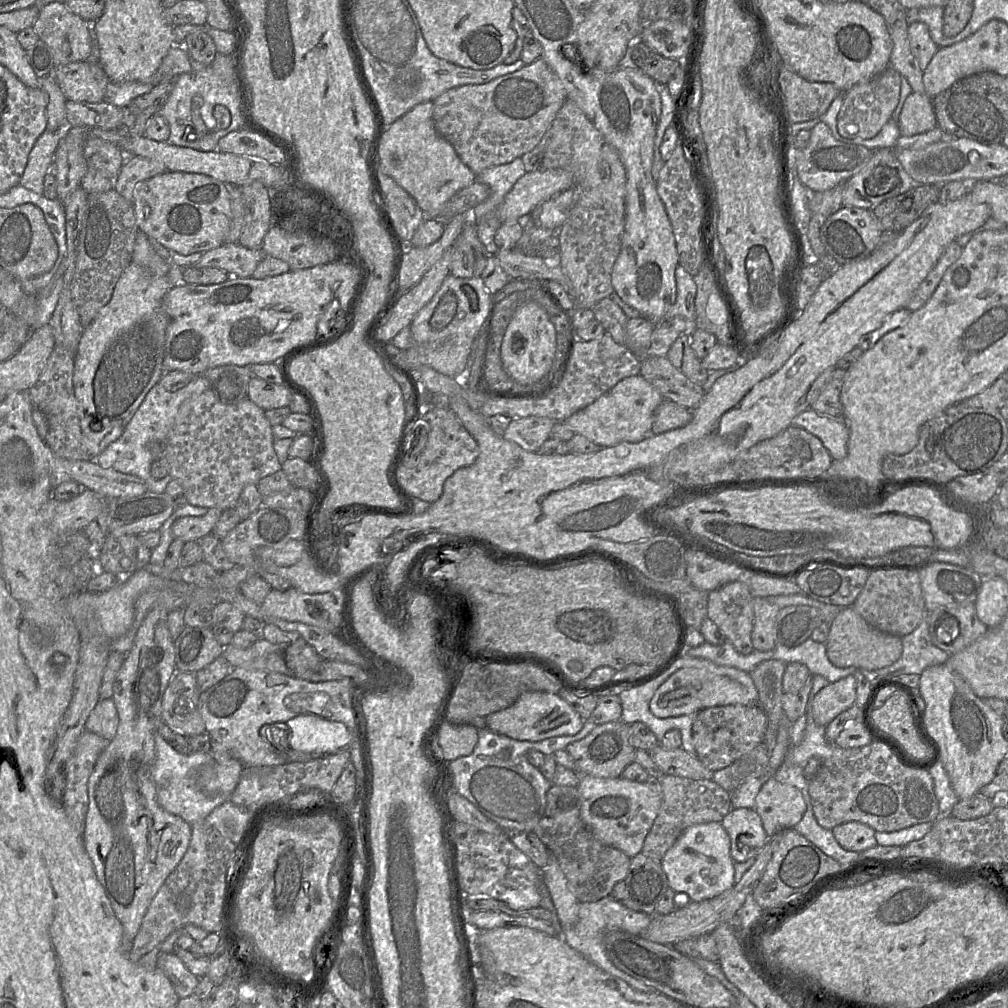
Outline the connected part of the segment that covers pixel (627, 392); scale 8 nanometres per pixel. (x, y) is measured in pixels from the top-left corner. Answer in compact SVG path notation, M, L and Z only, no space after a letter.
M641 375L630 376L619 381L592 404L559 422L567 423L575 434L583 435L603 448L621 442L635 443L653 435L653 413L663 399Z

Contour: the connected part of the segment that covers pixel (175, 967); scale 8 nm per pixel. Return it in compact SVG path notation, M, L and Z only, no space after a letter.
M160 952L156 959L156 967L169 979L179 998L193 994L199 983L199 978L185 967L175 953Z

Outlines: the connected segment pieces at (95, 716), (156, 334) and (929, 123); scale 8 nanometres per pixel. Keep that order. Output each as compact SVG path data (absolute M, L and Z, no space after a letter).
M113 698L100 699L85 724L85 730L111 742L119 725L118 711Z
M132 261L121 274L110 301L83 329L75 354L73 383L82 435L90 460L121 435L147 393L164 374L166 331L170 321L164 299L172 286L172 278L168 275L152 277Z
M912 91L904 101L897 125L901 136L921 134L936 127L932 98Z

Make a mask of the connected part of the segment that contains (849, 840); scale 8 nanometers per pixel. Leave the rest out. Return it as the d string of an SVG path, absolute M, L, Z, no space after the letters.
M848 821L831 829L837 842L846 850L862 852L878 845L876 831L858 821Z

